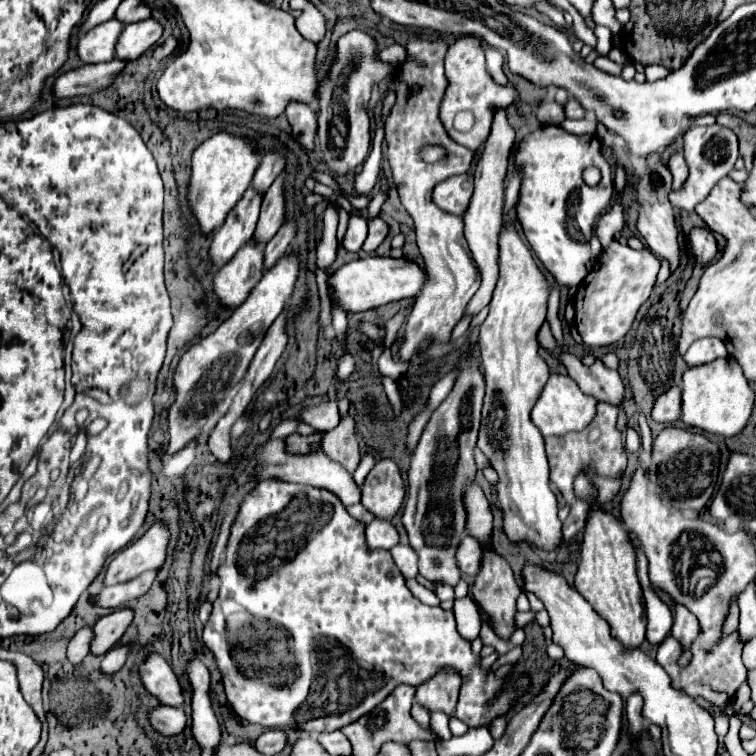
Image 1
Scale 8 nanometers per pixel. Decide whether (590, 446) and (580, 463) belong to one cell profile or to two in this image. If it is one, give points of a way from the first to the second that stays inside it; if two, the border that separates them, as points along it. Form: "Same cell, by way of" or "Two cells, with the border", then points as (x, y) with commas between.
Same cell, by way of (585, 456)

